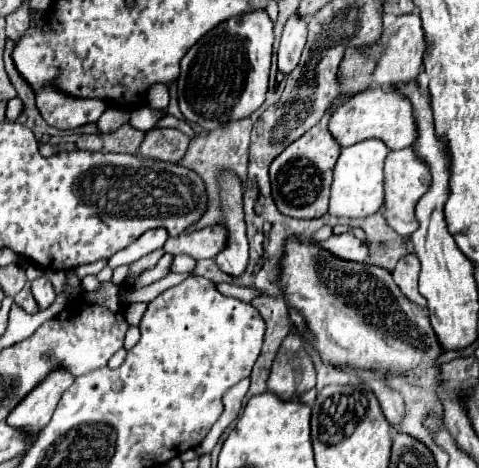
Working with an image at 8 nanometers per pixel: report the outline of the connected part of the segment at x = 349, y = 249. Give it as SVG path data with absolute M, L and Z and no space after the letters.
M342 234L342 236L330 236L326 242L320 244L326 252L332 256L338 256L340 260L350 260L350 262L364 262L368 258L368 246L360 242L352 234Z

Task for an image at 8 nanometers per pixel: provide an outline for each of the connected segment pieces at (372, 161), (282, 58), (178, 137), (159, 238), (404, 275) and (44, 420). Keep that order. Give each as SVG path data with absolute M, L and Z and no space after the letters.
M364 140L342 150L342 156L338 158L334 166L334 182L332 182L332 198L330 198L332 216L362 218L384 208L386 154L388 154L388 148L382 140Z
M294 14L284 26L284 34L280 38L278 48L278 70L284 76L288 76L298 66L304 44L306 44L306 20Z
M152 128L138 150L138 156L154 158L162 162L180 162L186 154L190 138L174 128Z
M156 228L156 230L152 230L152 232L148 232L148 234L144 234L140 240L136 240L134 244L130 244L126 250L122 250L122 252L116 252L110 260L108 260L108 266L114 270L114 268L118 268L118 266L122 266L122 264L132 264L132 262L136 262L138 258L142 258L142 256L146 256L146 254L150 254L152 250L156 250L156 248L162 248L164 246L164 242L166 242L166 238L168 238L168 234L166 234L166 230L162 230L162 228Z
M406 254L404 258L400 258L396 270L392 272L392 278L410 302L426 306L426 298L418 292L418 268L418 258L414 254Z
M62 368L50 372L50 376L10 412L6 424L14 424L14 428L24 432L26 440L32 440L50 422L60 396L72 382L74 376Z

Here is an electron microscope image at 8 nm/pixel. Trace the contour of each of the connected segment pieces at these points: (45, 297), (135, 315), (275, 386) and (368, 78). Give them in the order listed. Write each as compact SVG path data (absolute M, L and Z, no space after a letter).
M44 274L32 282L32 294L34 294L34 300L38 302L40 310L46 310L54 302L54 298L56 298L54 288L52 288L50 280Z
M130 304L128 308L126 308L126 322L130 324L130 326L138 326L140 324L140 320L142 320L142 316L144 316L144 312L146 312L146 304Z
M290 332L272 364L268 390L282 400L294 400L316 386L316 370L298 334Z
M418 14L398 16L390 26L384 28L384 32L374 44L346 50L346 56L338 66L340 96L336 96L330 102L330 108L326 108L326 114L330 116L334 108L344 104L352 94L366 90L372 82L376 82L378 86L402 86L414 80L422 68L422 54L424 54L424 30L420 24L420 16Z

